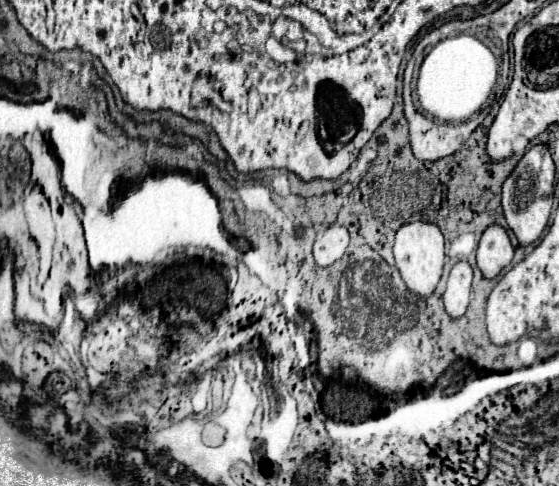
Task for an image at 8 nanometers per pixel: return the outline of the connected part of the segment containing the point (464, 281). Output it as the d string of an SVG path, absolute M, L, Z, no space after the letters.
M456 262L444 292L444 306L452 318L460 318L466 312L472 286L472 268L468 262Z

